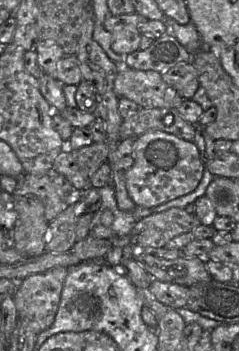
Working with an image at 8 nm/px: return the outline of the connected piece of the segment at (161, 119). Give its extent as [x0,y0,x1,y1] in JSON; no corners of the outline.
[120,108,198,142]

